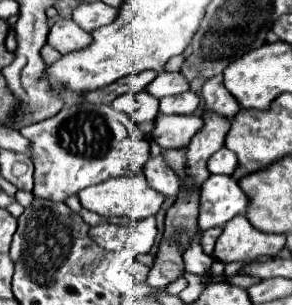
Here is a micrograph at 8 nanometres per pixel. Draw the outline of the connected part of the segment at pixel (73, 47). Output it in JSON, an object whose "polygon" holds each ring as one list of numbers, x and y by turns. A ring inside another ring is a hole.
{"polygon":[[64,18,53,23,47,35,47,43,59,53,71,53,87,47,91,43,91,35,83,31,72,18]]}

